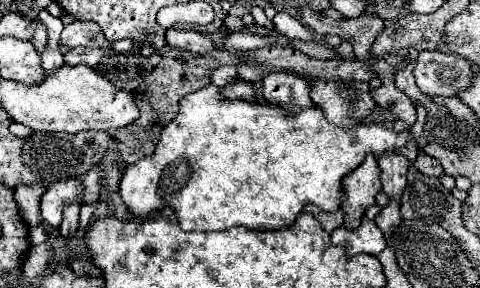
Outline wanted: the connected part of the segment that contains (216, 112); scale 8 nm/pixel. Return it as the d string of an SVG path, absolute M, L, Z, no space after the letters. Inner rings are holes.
M208 85L208 87L202 87L198 89L196 93L190 93L186 95L182 101L180 101L180 111L178 115L162 129L162 135L154 147L154 153L152 157L144 157L132 165L128 165L124 169L124 175L120 179L120 197L122 201L126 203L128 207L128 213L132 217L150 217L152 213L158 213L162 209L172 209L178 223L180 223L180 229L184 231L218 231L218 229L230 229L230 227L236 227L236 225L242 225L242 227L248 227L248 229L254 229L254 231L278 231L282 227L292 227L298 213L304 209L304 205L312 203L316 207L320 207L322 211L336 211L340 209L342 205L342 187L340 187L340 179L344 175L348 175L350 171L356 169L356 165L360 165L364 161L364 155L372 153L372 155L382 155L386 151L394 151L402 145L406 145L408 141L408 131L404 133L394 133L390 127L386 127L386 123L360 123L360 127L354 127L354 129L342 129L342 127L336 127L332 123L328 123L324 119L324 113L318 109L318 107L310 107L310 109L304 109L296 115L284 111L282 107L276 107L276 105L268 105L268 103L244 103L244 101L228 101L220 95L220 89L214 87L214 85Z

